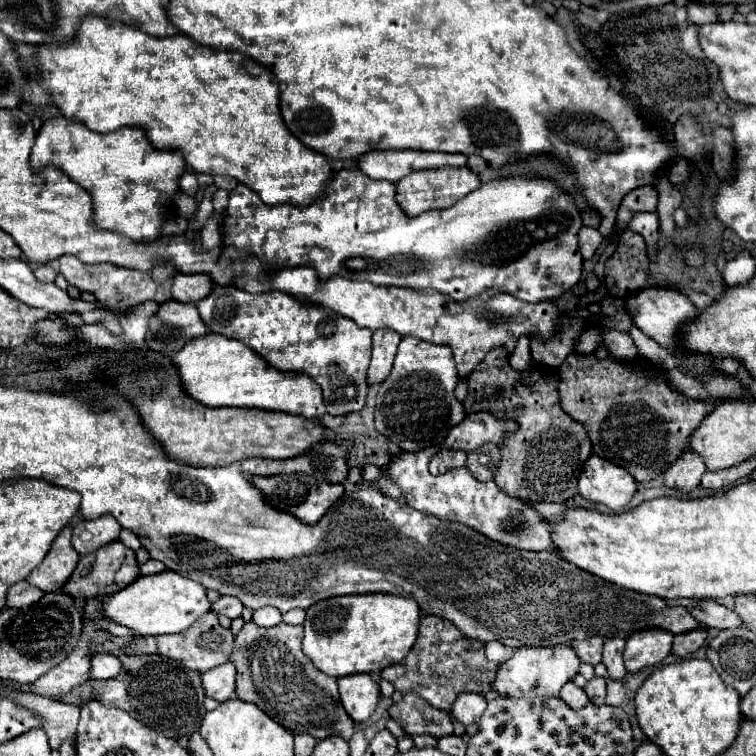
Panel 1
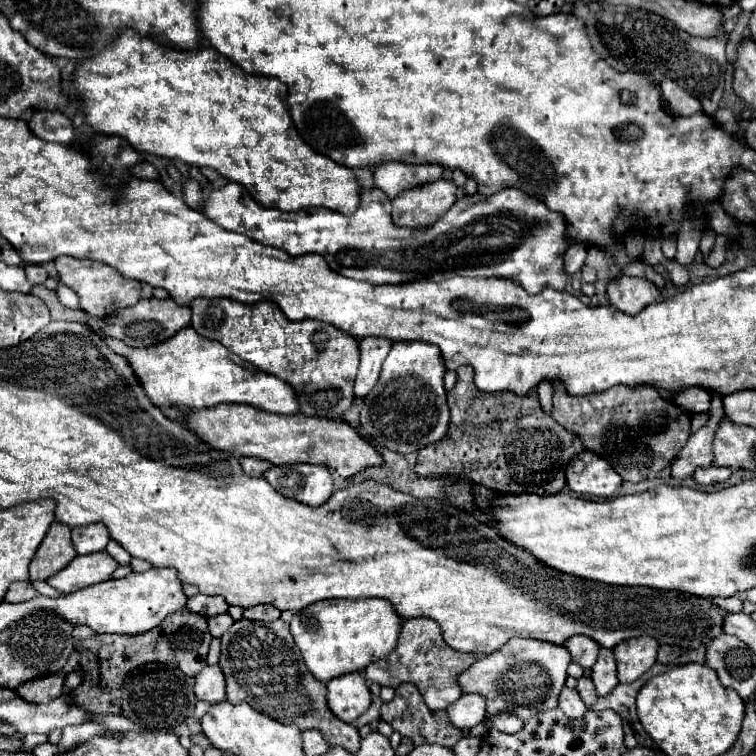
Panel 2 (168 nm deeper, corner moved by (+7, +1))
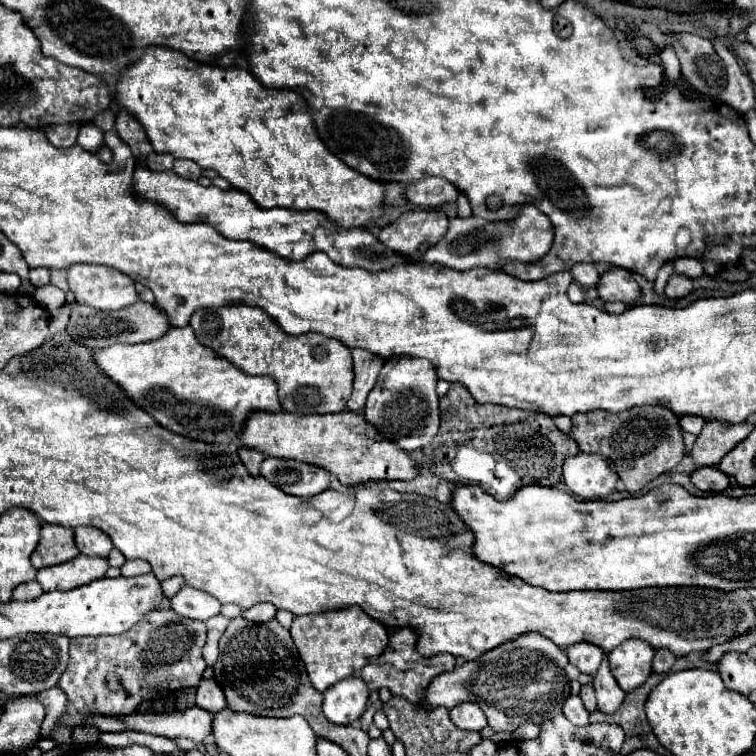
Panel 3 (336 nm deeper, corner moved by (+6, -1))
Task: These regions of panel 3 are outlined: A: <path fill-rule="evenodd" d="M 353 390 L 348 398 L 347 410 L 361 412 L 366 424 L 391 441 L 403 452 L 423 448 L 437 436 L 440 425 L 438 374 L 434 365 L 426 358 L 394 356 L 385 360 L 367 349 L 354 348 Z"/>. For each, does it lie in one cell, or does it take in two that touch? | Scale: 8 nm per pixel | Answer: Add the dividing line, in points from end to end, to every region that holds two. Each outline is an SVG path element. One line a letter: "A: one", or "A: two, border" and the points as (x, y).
A: two, border (385, 360), (377, 381), (366, 396), (362, 412)

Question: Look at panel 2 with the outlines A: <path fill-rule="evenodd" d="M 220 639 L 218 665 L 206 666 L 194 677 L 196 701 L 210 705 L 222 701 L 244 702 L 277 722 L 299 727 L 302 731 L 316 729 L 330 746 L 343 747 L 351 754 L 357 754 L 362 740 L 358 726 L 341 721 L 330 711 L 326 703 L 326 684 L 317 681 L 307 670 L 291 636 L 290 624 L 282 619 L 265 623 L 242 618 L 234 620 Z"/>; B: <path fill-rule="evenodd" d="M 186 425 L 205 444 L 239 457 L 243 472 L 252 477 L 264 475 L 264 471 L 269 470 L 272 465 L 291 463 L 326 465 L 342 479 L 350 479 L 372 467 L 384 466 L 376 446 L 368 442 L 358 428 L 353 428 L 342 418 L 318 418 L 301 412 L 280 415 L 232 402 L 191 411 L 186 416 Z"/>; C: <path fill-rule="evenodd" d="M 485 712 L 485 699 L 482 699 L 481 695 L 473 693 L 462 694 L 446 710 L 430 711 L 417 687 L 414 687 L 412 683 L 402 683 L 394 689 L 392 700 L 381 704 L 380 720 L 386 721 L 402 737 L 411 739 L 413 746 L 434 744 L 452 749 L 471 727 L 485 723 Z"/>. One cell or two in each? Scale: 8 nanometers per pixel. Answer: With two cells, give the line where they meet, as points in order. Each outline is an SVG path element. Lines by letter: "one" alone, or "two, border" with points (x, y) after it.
A: two, border (218, 663), (224, 677), (226, 700)
B: two, border (239, 457), (253, 456), (273, 464)
C: two, border (446, 710), (446, 715), (450, 722), (464, 733)

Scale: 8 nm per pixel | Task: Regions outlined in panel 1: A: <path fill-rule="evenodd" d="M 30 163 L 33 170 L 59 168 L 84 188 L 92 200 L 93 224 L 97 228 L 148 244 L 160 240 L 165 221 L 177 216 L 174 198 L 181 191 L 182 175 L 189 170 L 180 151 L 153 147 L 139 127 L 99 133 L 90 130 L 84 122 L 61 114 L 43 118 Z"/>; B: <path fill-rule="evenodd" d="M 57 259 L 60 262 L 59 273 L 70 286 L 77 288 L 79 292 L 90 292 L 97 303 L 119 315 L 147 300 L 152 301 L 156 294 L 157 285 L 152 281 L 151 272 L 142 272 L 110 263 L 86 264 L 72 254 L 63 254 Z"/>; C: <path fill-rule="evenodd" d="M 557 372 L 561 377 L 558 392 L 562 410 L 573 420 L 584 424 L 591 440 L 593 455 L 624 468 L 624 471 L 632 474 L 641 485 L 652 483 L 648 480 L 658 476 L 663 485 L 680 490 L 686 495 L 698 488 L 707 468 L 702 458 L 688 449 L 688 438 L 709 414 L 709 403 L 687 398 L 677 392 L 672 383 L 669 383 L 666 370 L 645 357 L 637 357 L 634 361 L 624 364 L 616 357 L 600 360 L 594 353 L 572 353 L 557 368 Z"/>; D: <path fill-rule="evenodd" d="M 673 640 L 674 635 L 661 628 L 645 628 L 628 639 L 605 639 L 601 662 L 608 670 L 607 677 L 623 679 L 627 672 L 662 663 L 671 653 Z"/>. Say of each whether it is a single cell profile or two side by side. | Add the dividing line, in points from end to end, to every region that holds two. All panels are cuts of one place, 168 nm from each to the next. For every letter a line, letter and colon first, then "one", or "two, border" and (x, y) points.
A: one
B: one
C: two, border (687, 449), (662, 473), (661, 478)
D: two, border (626, 639), (622, 660), (627, 671)

